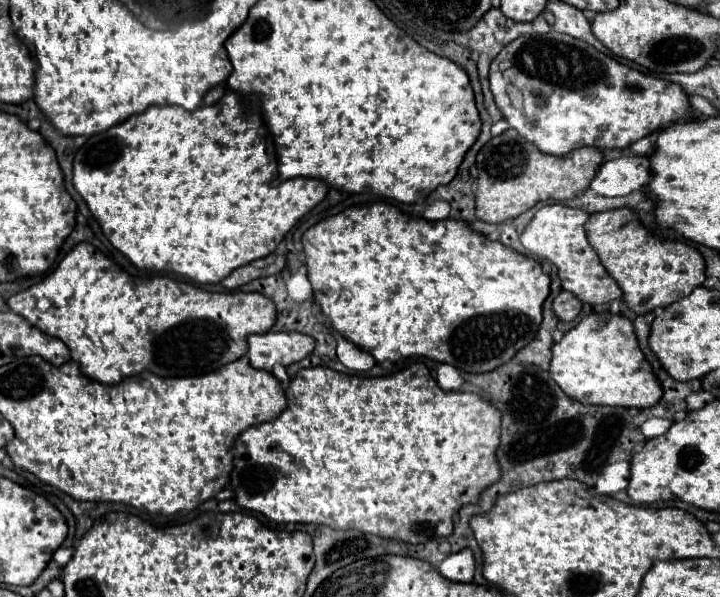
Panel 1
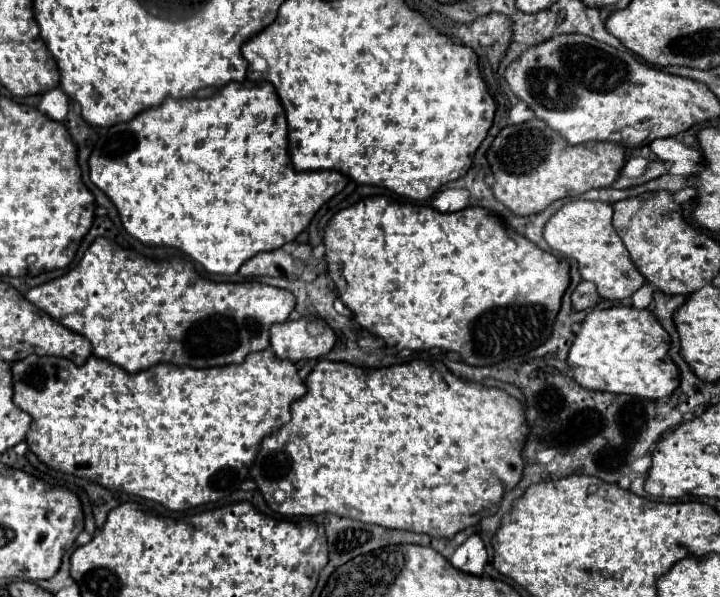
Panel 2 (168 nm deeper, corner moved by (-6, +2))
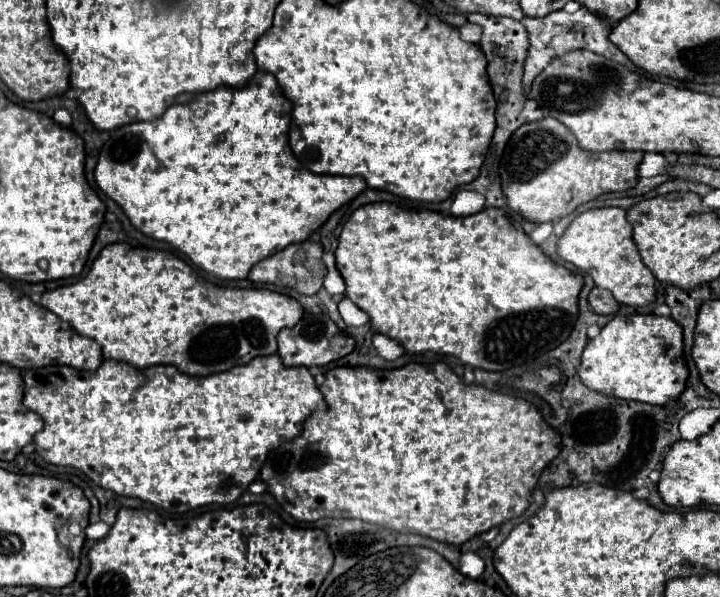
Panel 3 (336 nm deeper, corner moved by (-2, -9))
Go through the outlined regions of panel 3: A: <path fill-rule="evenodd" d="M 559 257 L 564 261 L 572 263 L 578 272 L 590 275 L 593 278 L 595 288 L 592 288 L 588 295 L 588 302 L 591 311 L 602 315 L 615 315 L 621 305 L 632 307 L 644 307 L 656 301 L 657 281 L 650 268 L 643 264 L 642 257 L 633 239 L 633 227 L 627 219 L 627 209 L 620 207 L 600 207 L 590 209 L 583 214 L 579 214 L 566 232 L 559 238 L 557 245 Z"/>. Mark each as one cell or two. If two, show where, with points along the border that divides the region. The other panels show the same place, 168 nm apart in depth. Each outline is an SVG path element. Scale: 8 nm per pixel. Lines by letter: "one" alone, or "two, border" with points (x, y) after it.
A: two, border (596, 287), (608, 290), (621, 304)

